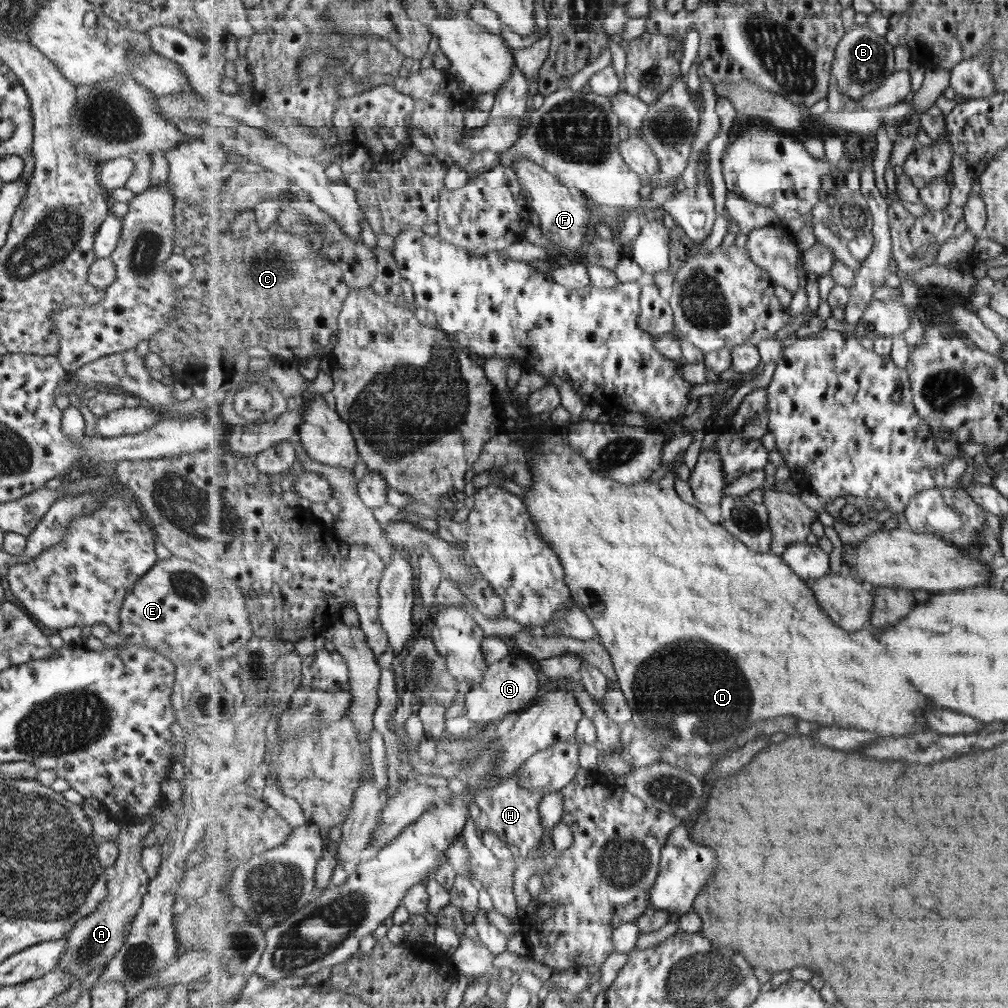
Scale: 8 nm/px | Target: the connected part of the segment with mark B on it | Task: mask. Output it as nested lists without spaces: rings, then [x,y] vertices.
[[[866,24],[854,26],[845,33],[837,46],[836,59],[832,64],[832,76],[836,78],[841,92],[856,101],[875,92],[895,71],[894,47]]]

